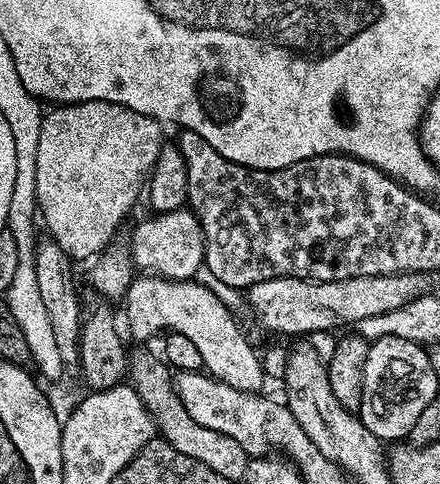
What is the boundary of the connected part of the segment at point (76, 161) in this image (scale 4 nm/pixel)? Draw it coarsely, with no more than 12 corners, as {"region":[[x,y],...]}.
{"region":[[62,103],[38,137],[53,242],[91,260],[143,194],[163,124]]}

